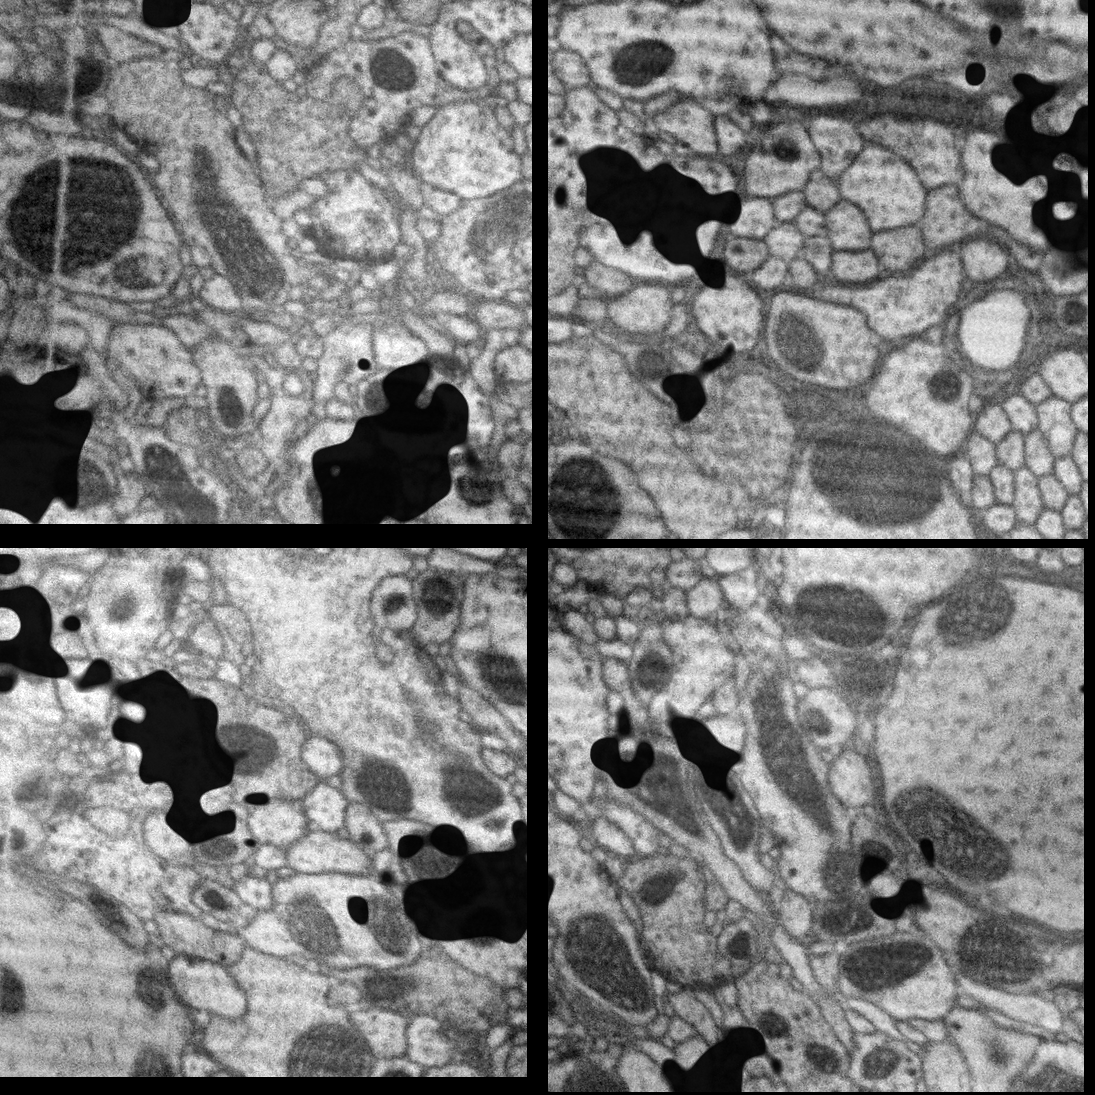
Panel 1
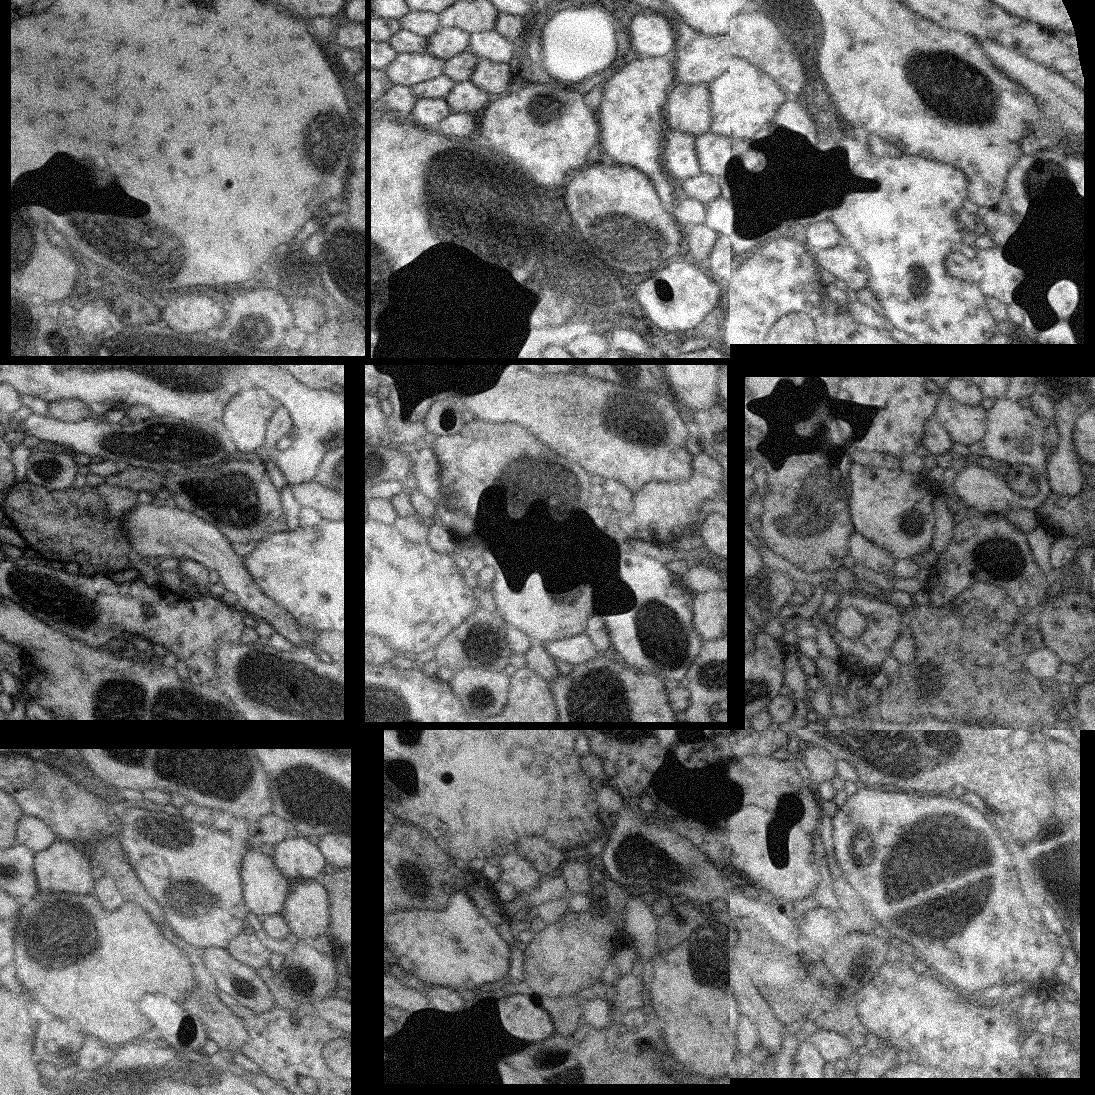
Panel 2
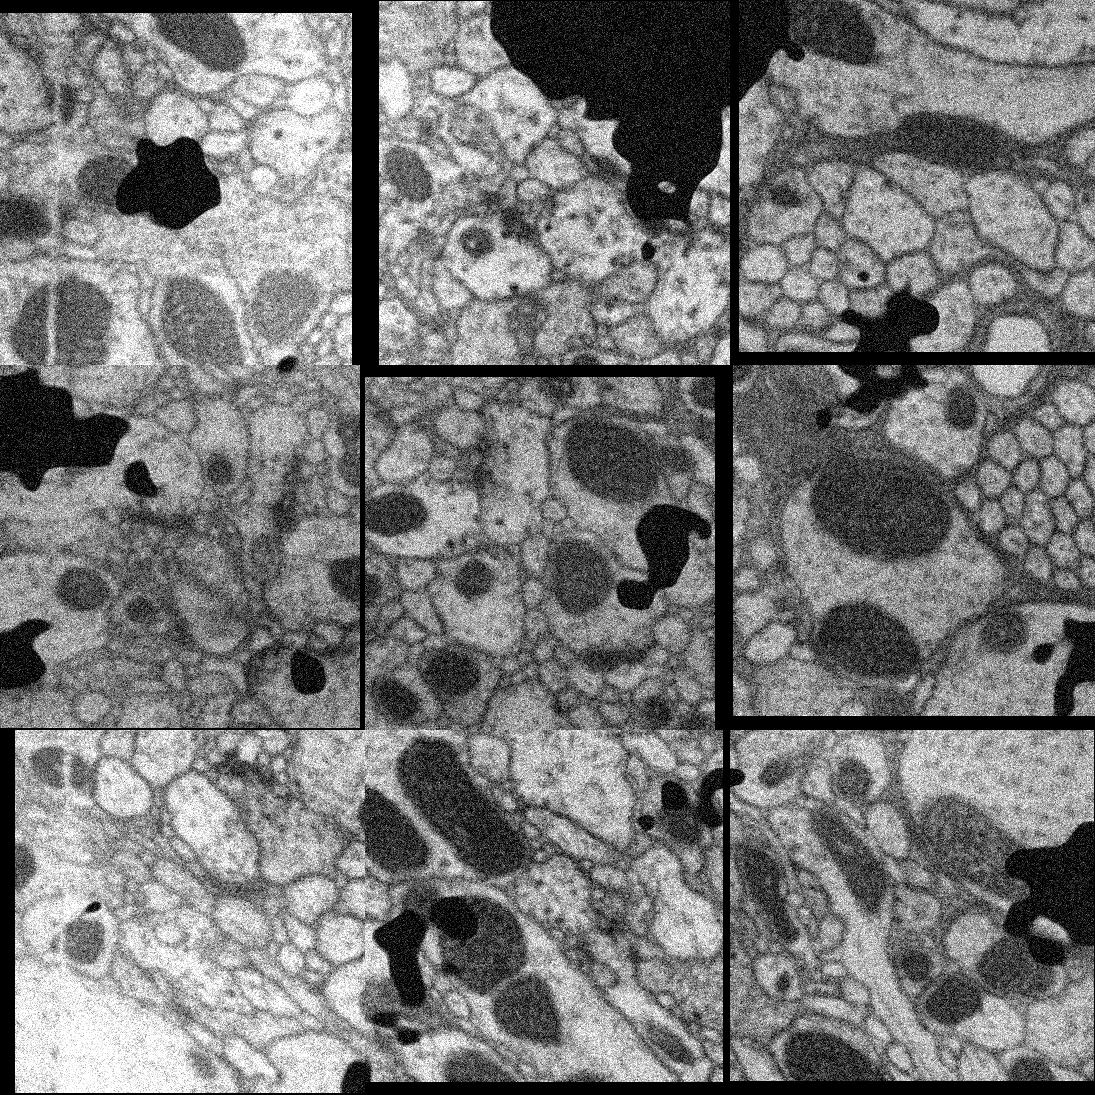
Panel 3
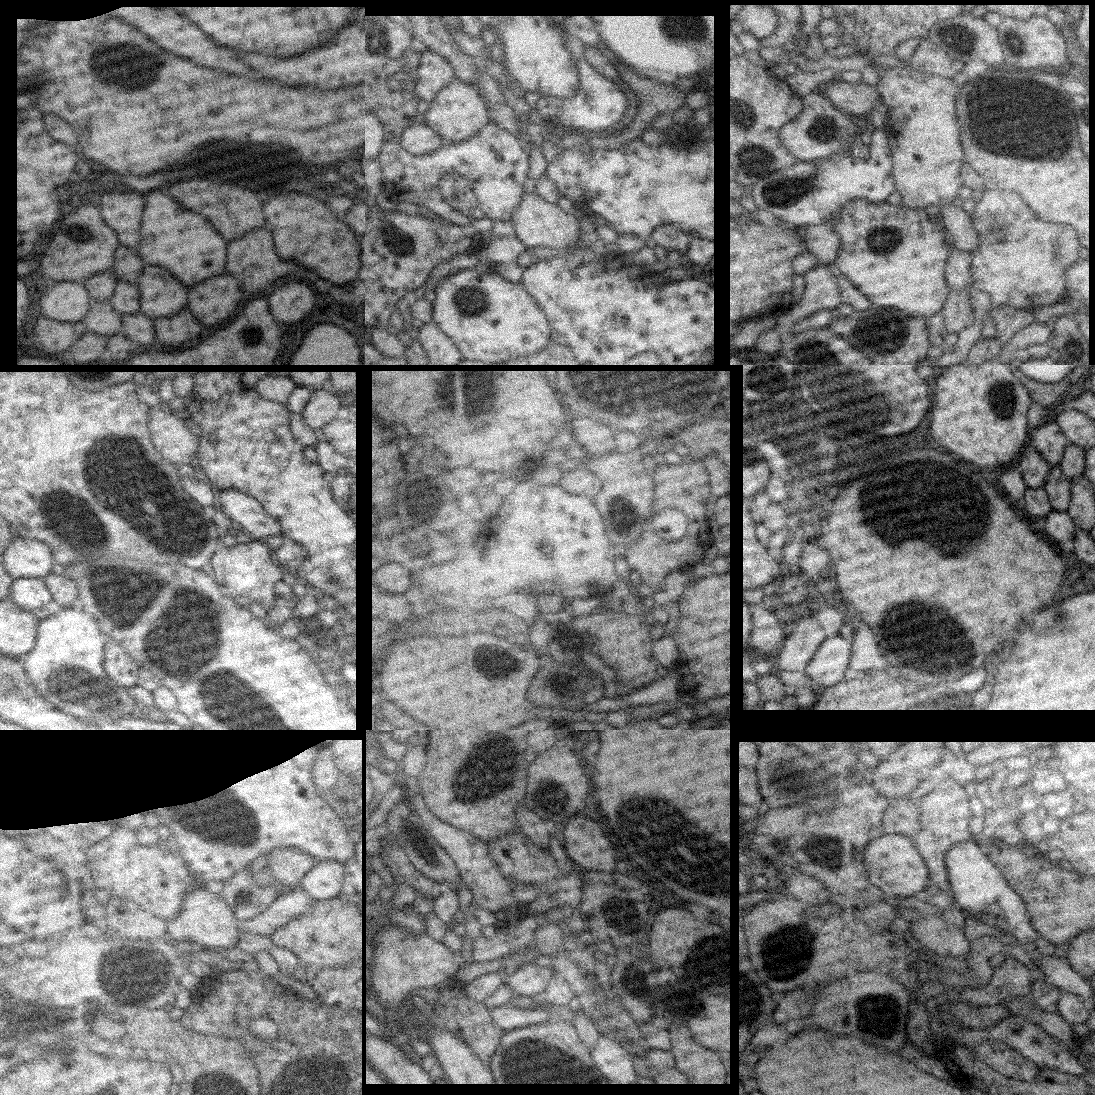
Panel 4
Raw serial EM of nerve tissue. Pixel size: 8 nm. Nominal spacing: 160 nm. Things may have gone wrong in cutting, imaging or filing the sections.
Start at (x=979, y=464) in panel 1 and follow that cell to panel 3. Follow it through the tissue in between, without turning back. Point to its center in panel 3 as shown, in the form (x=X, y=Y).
(x=993, y=479)

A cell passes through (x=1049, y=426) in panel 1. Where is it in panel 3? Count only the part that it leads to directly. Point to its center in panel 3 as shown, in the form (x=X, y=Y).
(x=1067, y=440)

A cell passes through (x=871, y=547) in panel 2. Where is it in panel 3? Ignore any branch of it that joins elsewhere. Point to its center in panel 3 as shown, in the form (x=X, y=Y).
(x=452, y=294)

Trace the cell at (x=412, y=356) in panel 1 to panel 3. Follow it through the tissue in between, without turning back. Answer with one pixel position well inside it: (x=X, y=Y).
(x=411, y=455)

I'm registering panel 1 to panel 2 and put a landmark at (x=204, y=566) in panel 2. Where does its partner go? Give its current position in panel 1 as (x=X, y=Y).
(x=605, y=823)

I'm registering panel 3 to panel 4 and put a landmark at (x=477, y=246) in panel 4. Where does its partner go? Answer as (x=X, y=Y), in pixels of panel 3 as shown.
(x=494, y=190)

